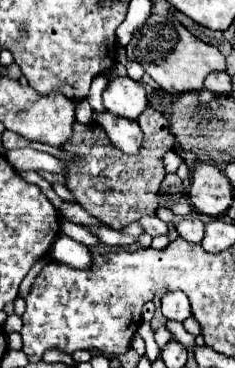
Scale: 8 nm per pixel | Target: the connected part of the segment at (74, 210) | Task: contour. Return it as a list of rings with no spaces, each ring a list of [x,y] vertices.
[[[67,203],[67,207],[57,207],[57,209],[59,209],[59,213],[61,213],[65,219],[69,219],[69,221],[73,221],[73,223],[79,223],[79,225],[91,225],[91,227],[107,227],[107,225],[95,221],[93,217],[89,217],[89,213],[81,209],[81,205]]]

